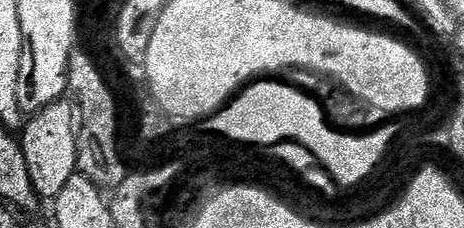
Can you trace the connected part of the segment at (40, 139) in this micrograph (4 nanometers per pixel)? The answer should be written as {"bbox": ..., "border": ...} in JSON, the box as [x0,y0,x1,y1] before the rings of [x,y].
{"bbox":[21,102,77,200],"border":[[[54,102],[30,115],[21,130],[21,145],[25,164],[29,168],[29,180],[33,180],[35,193],[43,200],[54,200],[77,172],[77,110],[68,102]]]}

